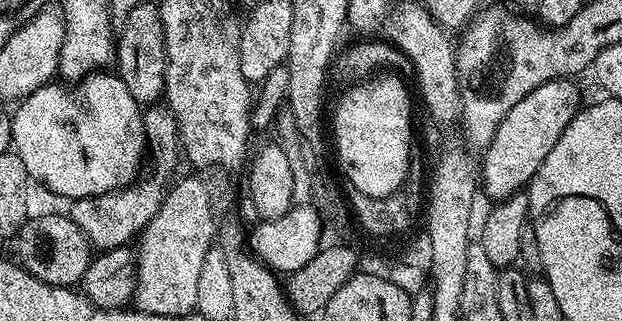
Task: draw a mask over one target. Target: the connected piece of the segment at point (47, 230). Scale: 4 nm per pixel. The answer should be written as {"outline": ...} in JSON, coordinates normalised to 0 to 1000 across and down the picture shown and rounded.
{"outline":[[[101,667],[101,673],[51,670],[31,713],[29,748],[29,819],[53,866],[59,866],[79,891],[111,897],[125,888],[133,869],[137,841],[143,841],[150,807],[145,754],[124,704],[124,692],[117,692],[113,670],[108,667]]]}

